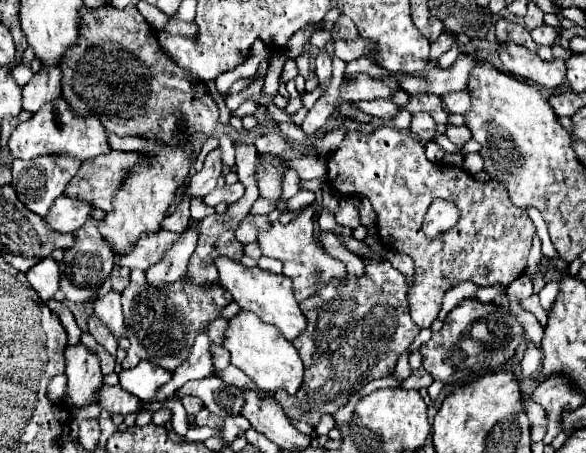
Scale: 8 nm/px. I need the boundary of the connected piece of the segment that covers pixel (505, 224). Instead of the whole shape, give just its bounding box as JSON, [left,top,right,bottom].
[328,125,536,329]

